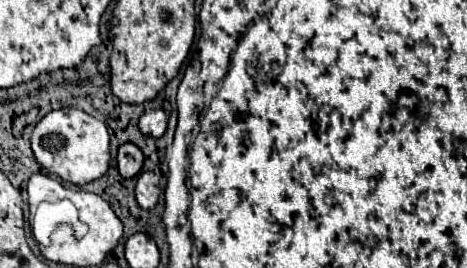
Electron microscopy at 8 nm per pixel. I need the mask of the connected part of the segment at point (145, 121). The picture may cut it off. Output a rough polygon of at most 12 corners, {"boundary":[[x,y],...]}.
{"boundary":[[162,109],[144,113],[138,123],[142,135],[160,139],[168,117]]}

